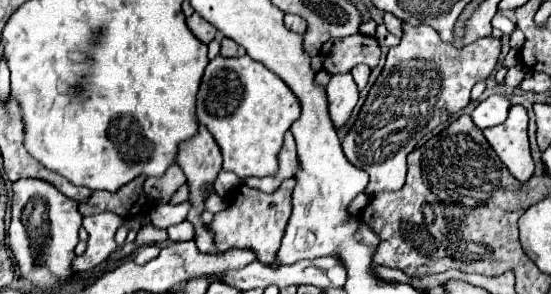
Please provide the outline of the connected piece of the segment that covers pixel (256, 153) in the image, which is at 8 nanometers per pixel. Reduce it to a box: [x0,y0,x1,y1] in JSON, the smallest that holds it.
[196,54,300,178]

